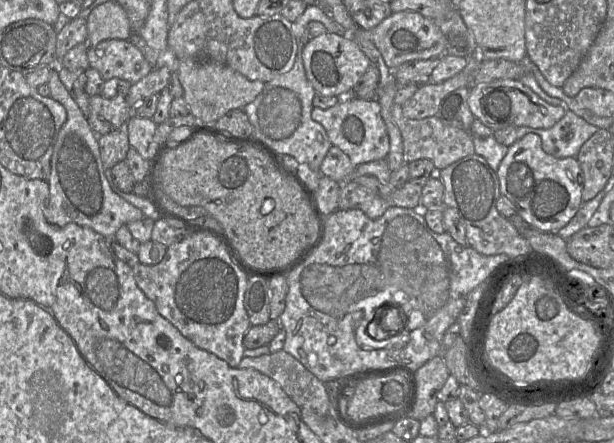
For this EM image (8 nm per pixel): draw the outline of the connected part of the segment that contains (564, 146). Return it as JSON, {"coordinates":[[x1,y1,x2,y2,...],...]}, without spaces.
{"coordinates":[[573,111,565,115,551,128,538,129,517,127,517,141,529,133,537,134,542,140,542,149,558,158,577,157,582,145,597,132,598,128,587,123]]}

